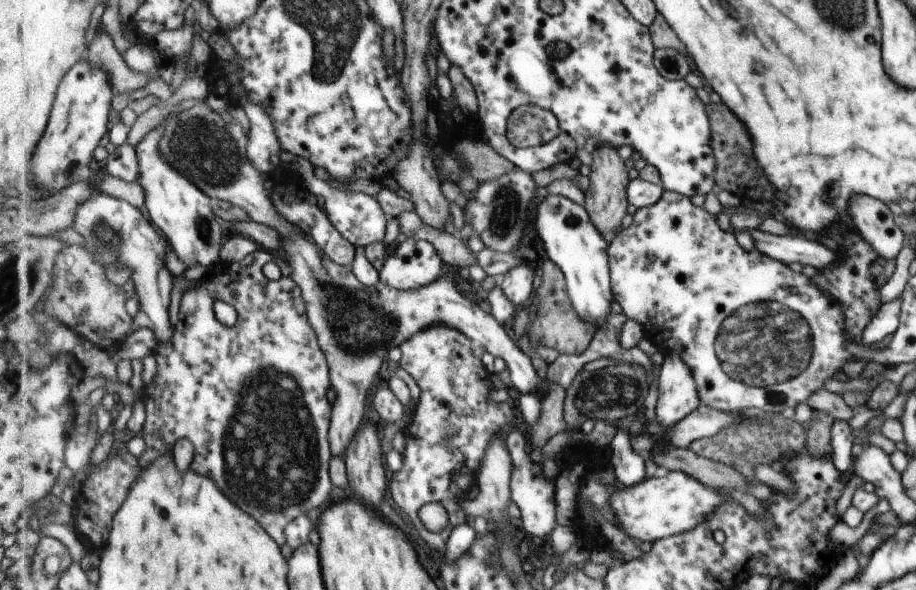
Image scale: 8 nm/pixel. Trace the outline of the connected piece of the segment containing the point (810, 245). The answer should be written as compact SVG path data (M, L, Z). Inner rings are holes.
M759 229L747 230L755 250L773 260L782 261L784 265L797 262L800 266L809 264L819 270L829 266L833 258L837 258L837 252L831 254L827 248L814 240L805 240L799 236L775 236Z

